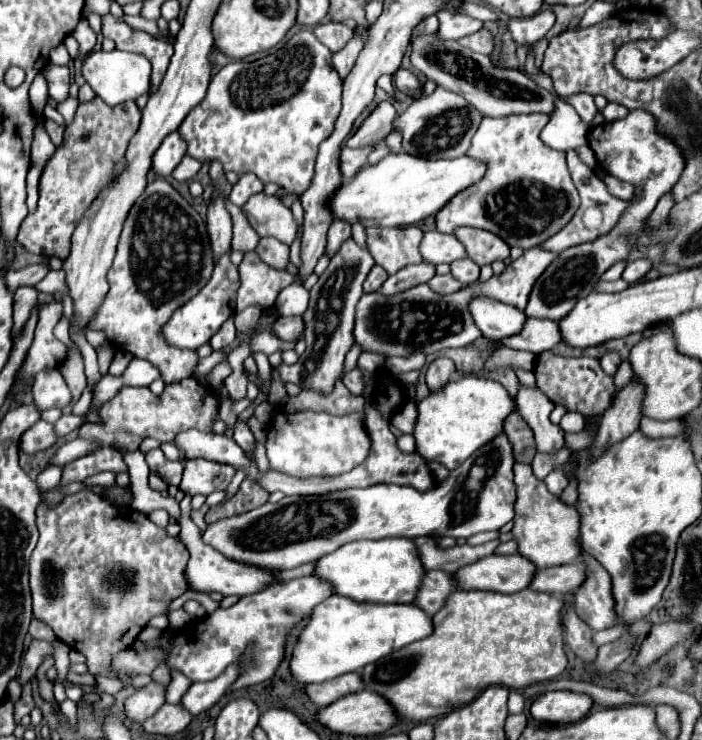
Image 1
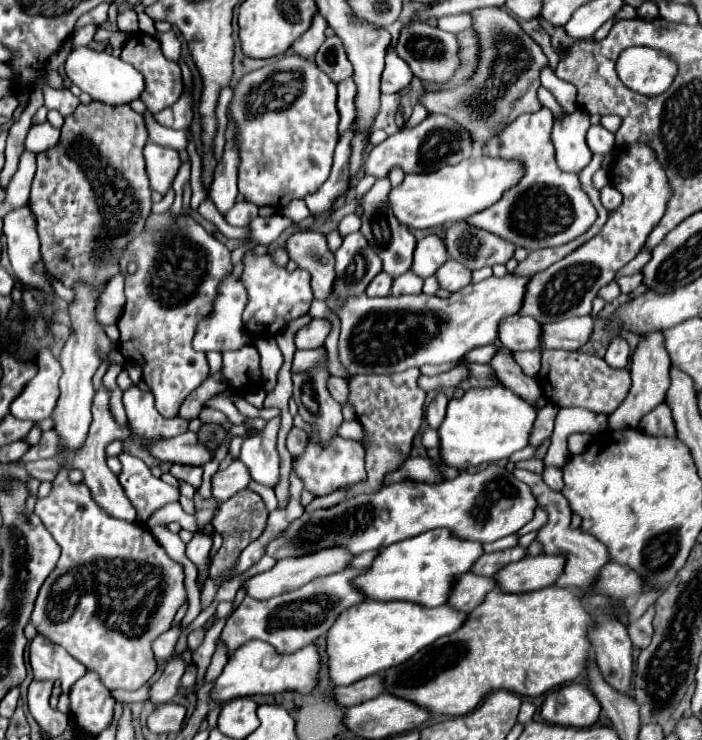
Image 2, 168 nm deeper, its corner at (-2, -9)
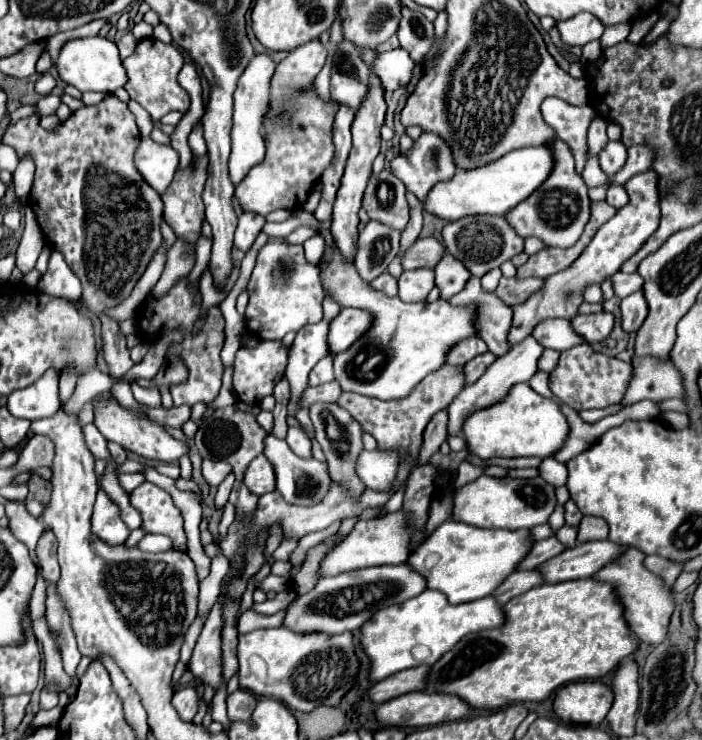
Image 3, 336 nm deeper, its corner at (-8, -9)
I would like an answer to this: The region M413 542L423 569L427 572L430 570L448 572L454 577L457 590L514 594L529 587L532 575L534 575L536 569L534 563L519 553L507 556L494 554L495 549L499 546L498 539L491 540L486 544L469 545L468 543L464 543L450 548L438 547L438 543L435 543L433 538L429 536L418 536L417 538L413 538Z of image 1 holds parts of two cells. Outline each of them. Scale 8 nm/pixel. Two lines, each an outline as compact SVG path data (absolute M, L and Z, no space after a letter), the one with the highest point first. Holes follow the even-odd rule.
M418 536L413 538L413 542L424 570L427 572L439 570L451 575L463 566L491 556L499 546L498 539L491 540L486 544L469 545L464 543L450 548L438 547L438 543L435 543L429 536Z
M519 553L507 556L491 554L461 567L452 577L457 590L514 594L529 587L535 569L534 563Z

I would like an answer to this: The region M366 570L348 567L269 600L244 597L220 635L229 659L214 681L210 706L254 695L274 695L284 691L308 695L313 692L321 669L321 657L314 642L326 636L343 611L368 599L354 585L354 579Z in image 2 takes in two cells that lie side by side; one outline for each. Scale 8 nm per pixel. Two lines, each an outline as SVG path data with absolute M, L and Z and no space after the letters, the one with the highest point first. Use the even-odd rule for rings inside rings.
M348 567L340 573L315 578L313 582L299 587L296 591L288 591L269 600L258 601L250 596L244 597L235 613L227 619L220 635L228 654L252 639L266 641L273 645L278 653L294 653L306 645L311 645L319 637L326 636L343 611L368 599L364 592L354 585L354 579L366 570Z
M252 639L228 654L228 663L223 672L214 681L210 706L226 704L228 701L254 695L274 695L284 691L292 691L308 695L317 686L321 657L317 653L317 645L311 643L294 653L282 654L266 641Z

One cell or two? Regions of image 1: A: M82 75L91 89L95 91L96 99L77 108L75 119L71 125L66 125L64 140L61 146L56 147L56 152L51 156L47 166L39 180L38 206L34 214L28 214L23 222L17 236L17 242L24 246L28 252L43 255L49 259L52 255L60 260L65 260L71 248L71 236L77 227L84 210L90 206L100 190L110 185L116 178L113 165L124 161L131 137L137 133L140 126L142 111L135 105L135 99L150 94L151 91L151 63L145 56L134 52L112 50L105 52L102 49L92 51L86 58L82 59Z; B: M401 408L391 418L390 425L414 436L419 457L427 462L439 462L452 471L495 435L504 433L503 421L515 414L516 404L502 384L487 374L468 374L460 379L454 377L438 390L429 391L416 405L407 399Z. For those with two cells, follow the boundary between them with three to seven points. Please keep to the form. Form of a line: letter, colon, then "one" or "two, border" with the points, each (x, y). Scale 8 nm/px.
A: two, border (97, 98), (111, 105), (128, 100), (133, 101)
B: two, border (416, 405), (416, 418), (412, 434)

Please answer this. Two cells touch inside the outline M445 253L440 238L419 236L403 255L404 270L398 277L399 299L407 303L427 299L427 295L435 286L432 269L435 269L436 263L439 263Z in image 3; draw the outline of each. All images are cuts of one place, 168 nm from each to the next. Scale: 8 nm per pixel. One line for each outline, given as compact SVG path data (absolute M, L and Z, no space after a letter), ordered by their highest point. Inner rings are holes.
M419 236L415 243L405 250L402 267L404 270L435 269L436 263L439 263L445 253L445 247L440 238Z
M432 269L403 270L398 277L398 296L407 303L424 301L434 286Z

